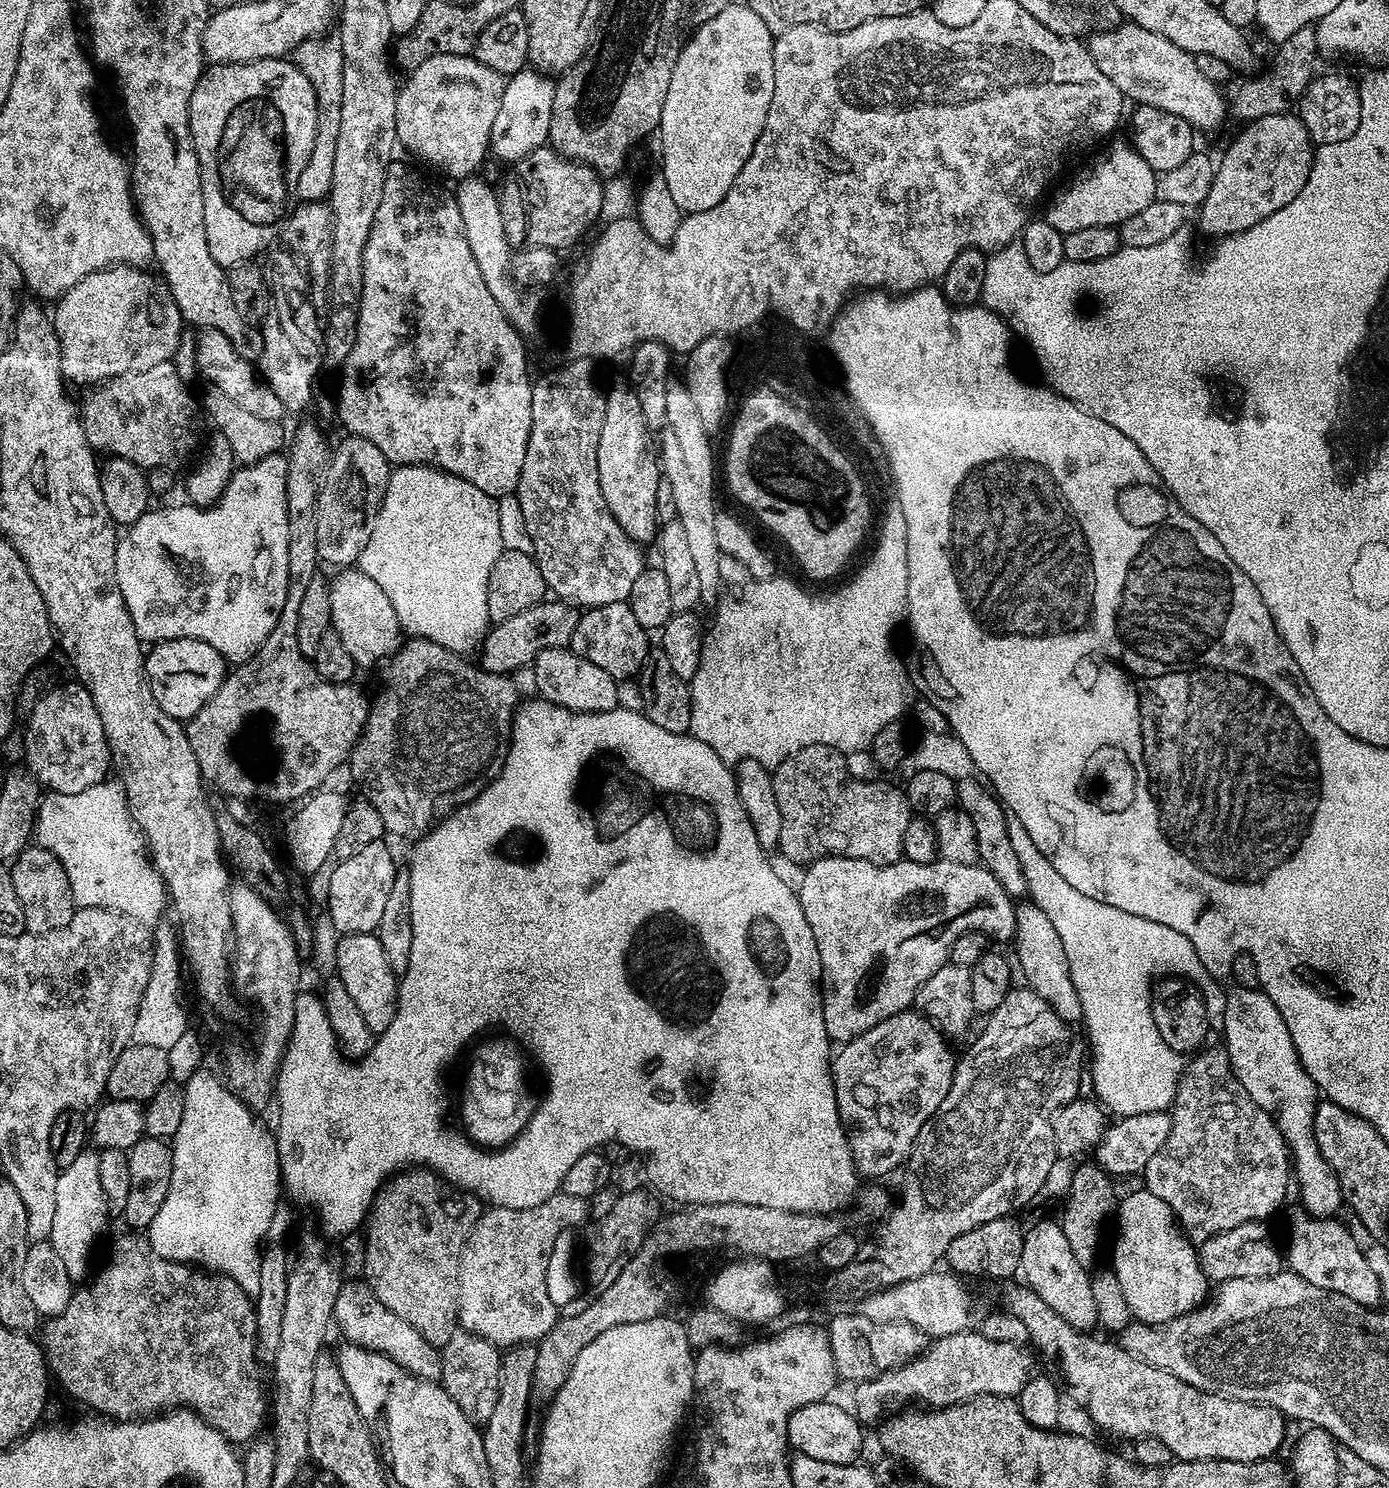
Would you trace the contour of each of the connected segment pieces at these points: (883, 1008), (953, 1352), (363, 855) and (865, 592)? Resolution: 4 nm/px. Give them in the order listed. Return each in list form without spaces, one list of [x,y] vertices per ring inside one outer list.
[[[828,856],[825,860],[815,860],[813,864],[807,865],[805,872],[808,873],[805,874],[800,888],[798,887],[798,895],[806,922],[810,926],[810,930],[814,930],[814,942],[818,942],[818,954],[822,958],[820,984],[824,997],[824,1021],[829,1041],[832,1042],[836,1042],[836,1040],[847,1042],[858,1038],[866,1030],[878,1026],[878,1022],[882,1022],[899,1012],[909,1011],[915,1005],[916,995],[922,982],[926,982],[926,978],[930,978],[930,974],[934,974],[934,970],[949,963],[954,942],[962,934],[983,932],[993,941],[1011,941],[1016,934],[1016,904],[1013,897],[1008,896],[1006,890],[1002,890],[998,878],[994,878],[994,874],[990,874],[979,863],[963,864],[941,858],[935,860],[933,864],[919,864],[902,858],[897,864],[879,865],[871,864],[865,860],[851,860],[849,856]]]
[[[978,1330],[941,1336],[933,1339],[909,1364],[861,1379],[855,1385],[854,1415],[861,1425],[869,1426],[883,1421],[886,1414],[895,1414],[911,1405],[908,1403],[915,1396],[924,1403],[921,1405],[932,1408],[961,1404],[963,1400],[973,1400],[975,1396],[1019,1397],[1034,1376],[1032,1367],[1036,1360],[1031,1354],[1025,1345],[993,1342]]]
[[[384,842],[371,844],[366,850],[360,850],[354,858],[340,860],[333,867],[326,899],[326,916],[332,920],[339,933],[375,933],[379,929],[398,871],[396,860],[386,845]]]
[[[892,502],[892,505],[888,508],[888,513],[880,520],[880,533],[876,536],[876,549],[872,552],[872,557],[865,562],[860,568],[860,573],[849,582],[845,588],[837,590],[833,596],[811,596],[808,592],[803,592],[798,585],[792,580],[782,580],[782,578],[775,578],[768,581],[762,581],[757,583],[755,587],[760,591],[760,610],[746,610],[746,606],[742,608],[742,598],[740,598],[740,610],[738,614],[740,616],[726,616],[728,610],[722,610],[722,616],[714,616],[711,621],[710,627],[707,629],[704,645],[700,648],[700,665],[698,670],[692,673],[690,681],[690,691],[692,693],[692,726],[690,729],[690,735],[696,740],[700,740],[706,746],[710,748],[718,756],[722,758],[724,763],[729,766],[739,765],[741,760],[756,760],[763,768],[769,770],[775,770],[784,764],[791,756],[797,756],[803,748],[809,748],[810,746],[822,746],[833,748],[839,752],[849,754],[852,752],[867,752],[872,747],[874,738],[878,735],[878,730],[882,730],[882,726],[890,726],[897,723],[901,719],[900,715],[904,712],[904,707],[908,704],[908,692],[904,689],[904,672],[900,669],[900,664],[896,661],[896,656],[892,653],[892,631],[896,628],[896,623],[903,621],[906,616],[906,609],[908,607],[908,563],[906,562],[906,514],[902,514],[902,506],[898,502]]]

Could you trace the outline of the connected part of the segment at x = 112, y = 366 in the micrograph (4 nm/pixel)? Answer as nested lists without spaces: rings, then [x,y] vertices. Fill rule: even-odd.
[[[117,266],[90,273],[64,293],[55,305],[54,323],[56,337],[60,339],[60,371],[64,373],[65,381],[99,386],[109,380],[133,376],[136,372],[151,372],[165,367],[163,364],[180,348],[182,317],[172,291],[157,277],[156,280],[139,267]]]

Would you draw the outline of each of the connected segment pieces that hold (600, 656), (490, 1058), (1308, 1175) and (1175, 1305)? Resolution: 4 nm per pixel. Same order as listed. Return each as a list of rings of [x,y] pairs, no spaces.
[[[626,602],[607,604],[602,608],[591,608],[581,615],[570,649],[574,655],[588,659],[594,666],[601,667],[606,674],[621,681],[635,677],[635,672],[645,667],[650,651],[648,636],[646,629],[638,626],[638,618],[634,618],[634,610],[630,610]]]
[[[490,1040],[480,1045],[472,1058],[466,1080],[462,1106],[464,1128],[473,1143],[489,1150],[515,1140],[518,1133],[527,1127],[536,1109],[526,1078],[525,1055],[515,1041],[508,1040]]]
[[[1231,983],[1226,990],[1224,1006],[1224,1047],[1230,1058],[1232,1072],[1250,1098],[1272,1114],[1287,1145],[1292,1172],[1302,1198],[1303,1209],[1312,1216],[1335,1217],[1344,1204],[1341,1184],[1336,1172],[1322,1157],[1313,1136],[1313,1116],[1320,1100],[1320,1091],[1298,1058],[1290,1030],[1274,1002],[1260,988]]]
[[[1147,1190],[1132,1192],[1122,1200],[1119,1201],[1118,1211],[1114,1216],[1116,1245],[1112,1248],[1110,1267],[1118,1274],[1118,1282],[1122,1282],[1122,1294],[1126,1294],[1126,1302],[1133,1317],[1141,1324],[1165,1324],[1203,1304],[1210,1292],[1210,1280],[1200,1265],[1193,1241],[1182,1231],[1170,1206],[1166,1206],[1162,1198]]]

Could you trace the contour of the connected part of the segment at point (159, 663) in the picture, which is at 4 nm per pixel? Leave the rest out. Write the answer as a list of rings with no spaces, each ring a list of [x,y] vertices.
[[[182,638],[181,640],[162,640],[151,645],[152,653],[149,651],[147,655],[144,657],[144,674],[148,681],[148,688],[154,694],[154,698],[158,702],[158,706],[164,713],[170,718],[174,718],[175,720],[179,720],[181,722],[187,722],[192,719],[192,717],[196,716],[203,708],[206,707],[208,703],[212,701],[214,698],[216,691],[222,686],[222,682],[224,681],[224,677],[226,675],[225,667],[226,661],[223,656],[221,656],[218,650],[214,650],[210,648],[206,642],[202,642],[201,640],[191,640],[190,638]]]

